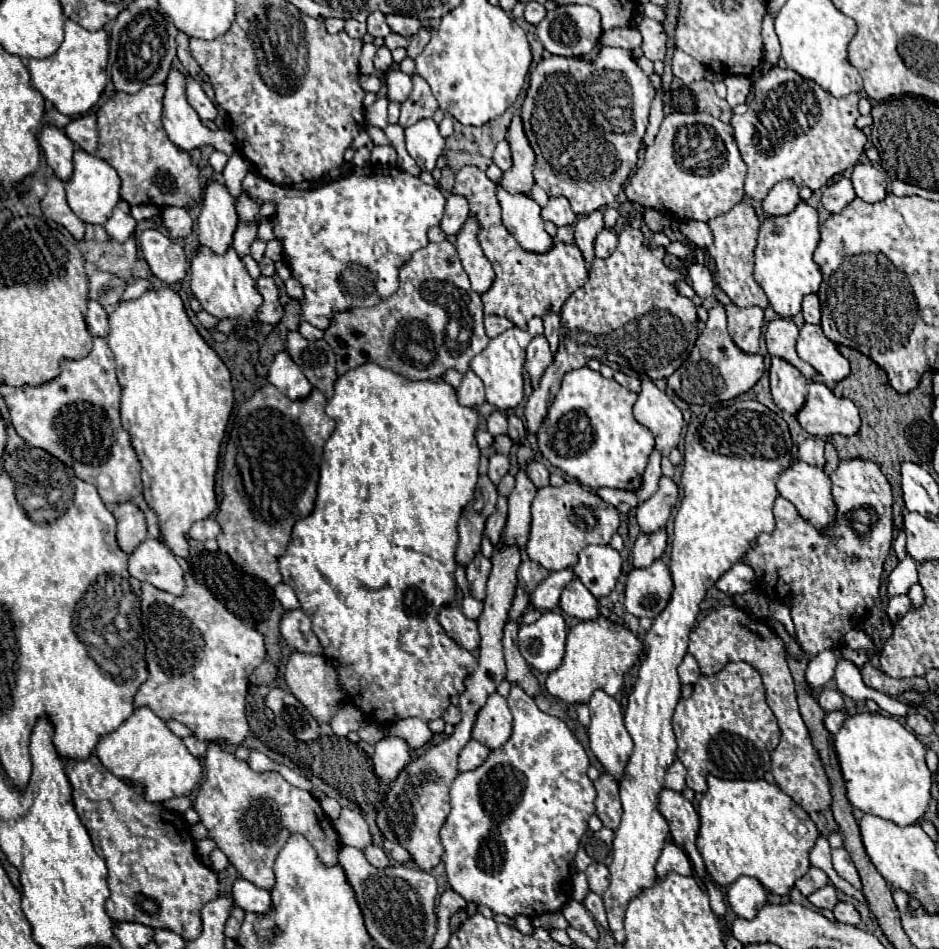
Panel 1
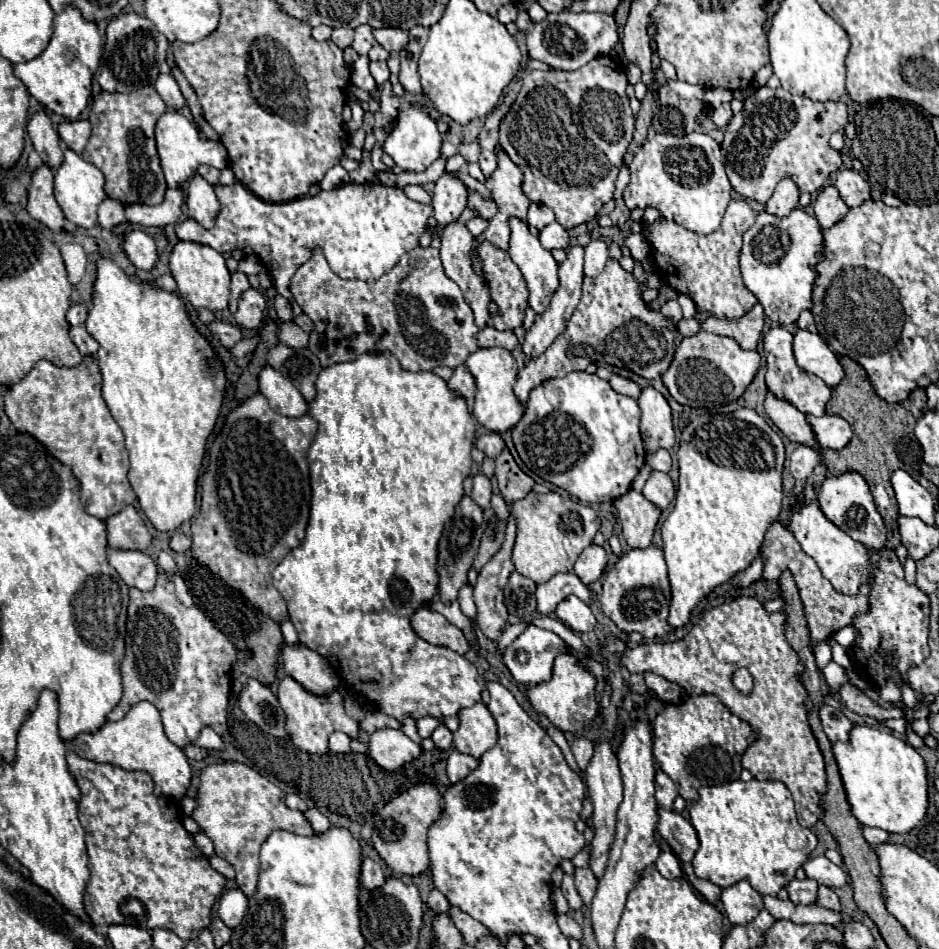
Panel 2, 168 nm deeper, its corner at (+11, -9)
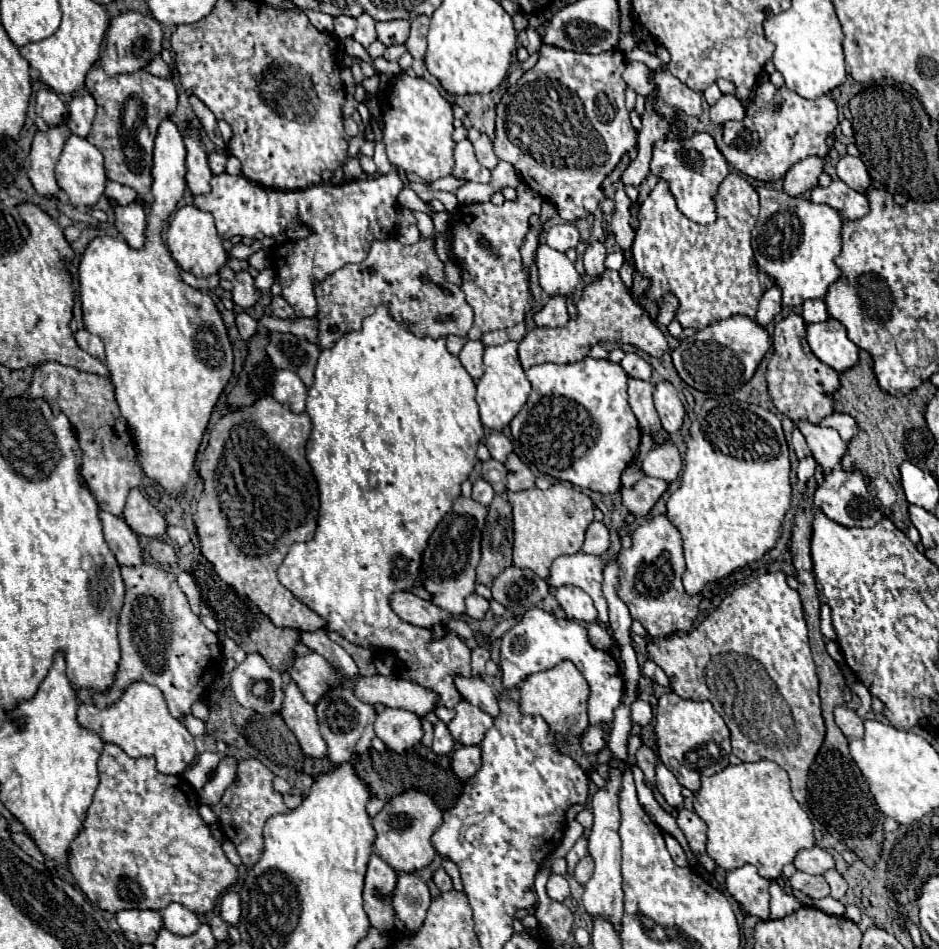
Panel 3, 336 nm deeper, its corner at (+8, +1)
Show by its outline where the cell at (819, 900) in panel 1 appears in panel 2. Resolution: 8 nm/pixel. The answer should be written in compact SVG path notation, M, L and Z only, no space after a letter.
M820 886L820 888L818 888L818 900L816 900L816 904L822 906L822 908L828 908L828 910L840 912L838 896L834 894L834 890L830 890L830 888L826 888L826 886Z

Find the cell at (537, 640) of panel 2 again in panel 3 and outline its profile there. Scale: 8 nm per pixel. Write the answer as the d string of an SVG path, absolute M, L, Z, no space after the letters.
M531 608L519 614L515 626L501 636L499 664L501 664L501 682L505 690L515 688L529 674L549 670L563 660L571 660L589 684L589 704L587 704L589 726L601 724L605 732L611 732L613 712L623 704L625 684L621 678L619 662L613 658L611 652L591 646L585 626L581 626L575 620L555 618L553 614L539 608Z

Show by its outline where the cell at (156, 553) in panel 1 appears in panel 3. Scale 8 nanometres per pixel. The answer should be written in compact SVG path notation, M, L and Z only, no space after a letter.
M99 510L99 518L103 522L105 540L111 546L113 554L117 556L117 562L123 566L141 566L143 550L137 542L135 532L127 526L127 522L121 518L115 518L105 510Z

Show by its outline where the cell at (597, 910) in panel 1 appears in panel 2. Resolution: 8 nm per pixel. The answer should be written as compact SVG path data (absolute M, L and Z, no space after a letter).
M564 876L564 880L562 880L562 894L564 894L564 898L568 900L568 904L570 904L570 908L572 910L582 910L584 908L584 902L582 902L582 898L580 898L580 894L576 892L576 888L574 888L574 880L572 880L572 876Z

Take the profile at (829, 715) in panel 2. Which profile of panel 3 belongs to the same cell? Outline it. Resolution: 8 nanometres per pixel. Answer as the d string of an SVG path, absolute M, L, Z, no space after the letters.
M845 706L835 708L835 722L843 730L843 734L847 734L847 738L863 738L863 734L865 734L863 720Z

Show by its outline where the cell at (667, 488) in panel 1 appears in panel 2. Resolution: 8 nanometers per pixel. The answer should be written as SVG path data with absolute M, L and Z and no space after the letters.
M652 472L652 476L648 478L648 482L642 488L642 494L648 502L652 502L654 506L658 506L660 510L668 508L670 502L674 500L674 486L668 474L664 472Z

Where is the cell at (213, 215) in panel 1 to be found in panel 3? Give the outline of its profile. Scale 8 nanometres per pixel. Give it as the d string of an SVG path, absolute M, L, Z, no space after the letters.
M187 128L183 132L183 142L185 142L185 150L187 150L187 154L185 154L187 188L191 190L193 196L207 194L207 190L211 190L209 182L211 182L213 174L211 174L211 168L207 162L207 152L201 146L199 132L193 128Z

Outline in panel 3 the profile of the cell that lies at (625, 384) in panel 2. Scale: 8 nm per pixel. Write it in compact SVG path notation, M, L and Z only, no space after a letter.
M633 352L625 354L625 358L621 360L621 366L633 378L639 378L639 380L649 380L651 378L651 370L653 370L651 364L645 362L641 356L637 356Z

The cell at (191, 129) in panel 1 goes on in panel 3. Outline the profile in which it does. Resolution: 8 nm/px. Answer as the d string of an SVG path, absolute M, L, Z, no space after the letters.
M165 120L159 126L153 148L151 176L153 202L147 214L147 240L143 248L133 250L123 238L97 236L87 244L81 256L77 280L85 328L105 342L105 364L111 372L111 382L115 386L115 400L119 404L121 416L135 430L137 462L143 472L149 478L155 478L167 492L179 494L191 480L195 454L207 428L209 416L231 378L233 352L227 338L227 328L215 302L211 300L211 296L187 286L181 280L181 270L161 238L167 218L177 208L177 202L183 198L185 192L185 146L181 130L171 120Z

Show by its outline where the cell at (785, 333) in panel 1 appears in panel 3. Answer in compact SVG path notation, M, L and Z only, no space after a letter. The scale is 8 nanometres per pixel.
M791 314L775 326L773 350L775 352L767 366L767 384L775 408L793 422L807 420L811 424L819 424L825 416L833 414L833 394L839 390L839 374L809 350L803 316Z

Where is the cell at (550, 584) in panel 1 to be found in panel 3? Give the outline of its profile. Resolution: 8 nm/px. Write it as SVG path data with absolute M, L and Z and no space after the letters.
M577 552L577 554L569 554L569 556L559 556L553 566L551 566L551 574L549 574L549 584L559 588L565 584L573 584L579 586L581 590L585 590L593 602L595 608L599 610L599 622L607 628L607 632L611 634L613 646L619 648L613 630L609 626L609 614L607 614L607 600L601 592L601 584L603 584L603 564L601 558L595 554L585 554L585 552Z

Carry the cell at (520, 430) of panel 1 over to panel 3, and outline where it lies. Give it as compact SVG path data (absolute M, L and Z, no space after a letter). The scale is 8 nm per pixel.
M511 454L511 458L507 458L505 468L507 468L507 490L521 492L535 486L533 472L519 460L517 454Z

